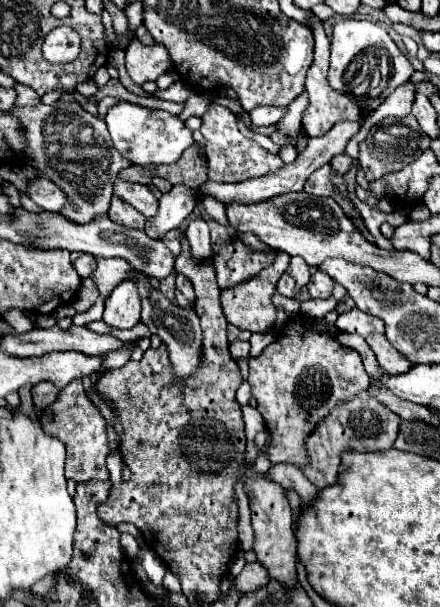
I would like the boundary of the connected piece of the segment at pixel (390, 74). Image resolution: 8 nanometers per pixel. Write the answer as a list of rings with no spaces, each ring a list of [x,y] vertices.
[[[353,18],[341,20],[333,27],[329,85],[335,91],[355,99],[363,109],[377,109],[377,105],[383,103],[399,85],[407,83],[413,73],[413,65],[383,27]]]

